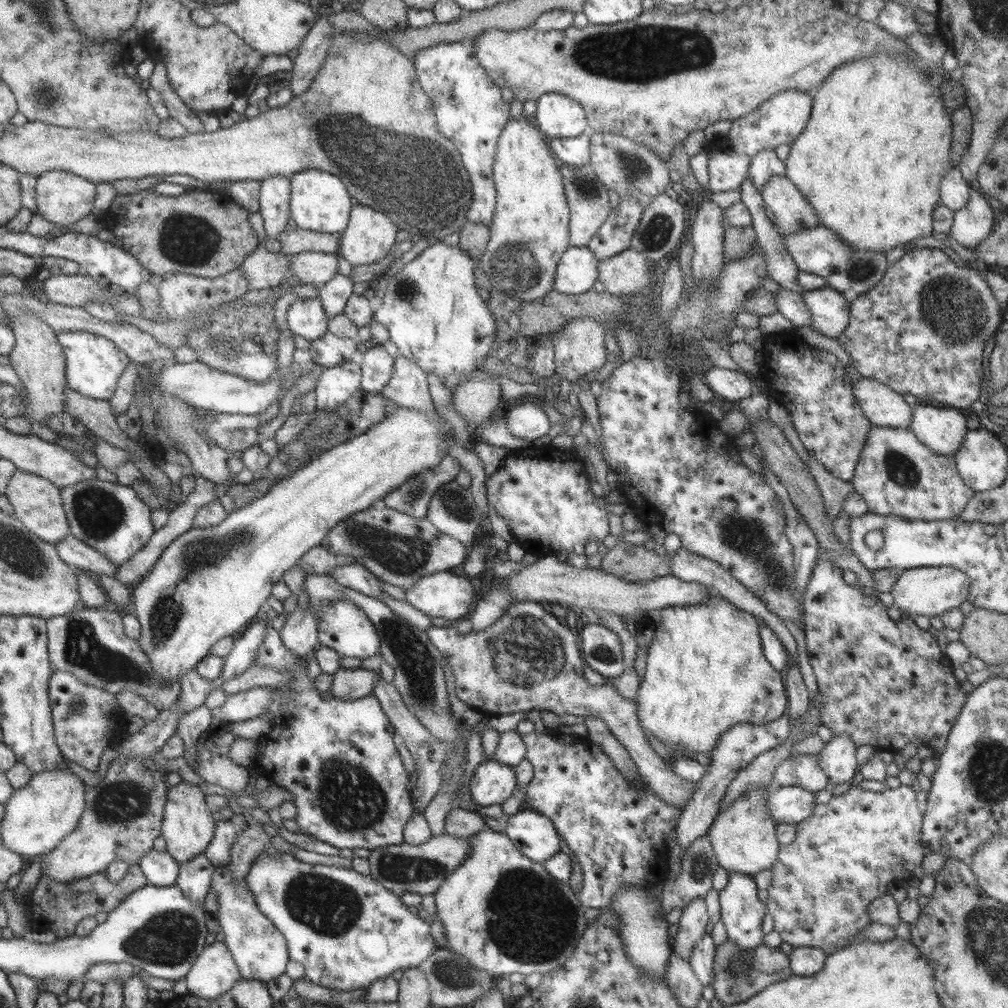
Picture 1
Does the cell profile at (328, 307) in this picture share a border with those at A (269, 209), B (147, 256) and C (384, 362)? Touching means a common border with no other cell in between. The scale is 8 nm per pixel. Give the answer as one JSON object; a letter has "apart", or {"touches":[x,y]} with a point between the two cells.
{"A":"apart","B":"apart","C":"apart"}

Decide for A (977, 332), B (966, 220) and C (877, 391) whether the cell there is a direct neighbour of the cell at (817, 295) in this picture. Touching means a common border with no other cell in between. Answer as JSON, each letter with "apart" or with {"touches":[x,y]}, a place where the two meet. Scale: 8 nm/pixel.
{"A":{"touches":[846,321]},"B":"apart","C":"apart"}

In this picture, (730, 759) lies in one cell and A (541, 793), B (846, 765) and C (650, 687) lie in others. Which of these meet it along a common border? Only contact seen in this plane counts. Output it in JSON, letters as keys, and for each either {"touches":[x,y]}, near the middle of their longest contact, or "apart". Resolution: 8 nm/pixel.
{"A":{"touches":[676,819]},"B":"apart","C":{"touches":[742,722]}}

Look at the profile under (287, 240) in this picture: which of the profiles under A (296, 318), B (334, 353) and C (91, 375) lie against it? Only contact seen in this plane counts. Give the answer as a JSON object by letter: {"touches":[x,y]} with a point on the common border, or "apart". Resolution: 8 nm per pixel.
{"A":"apart","B":"apart","C":"apart"}

